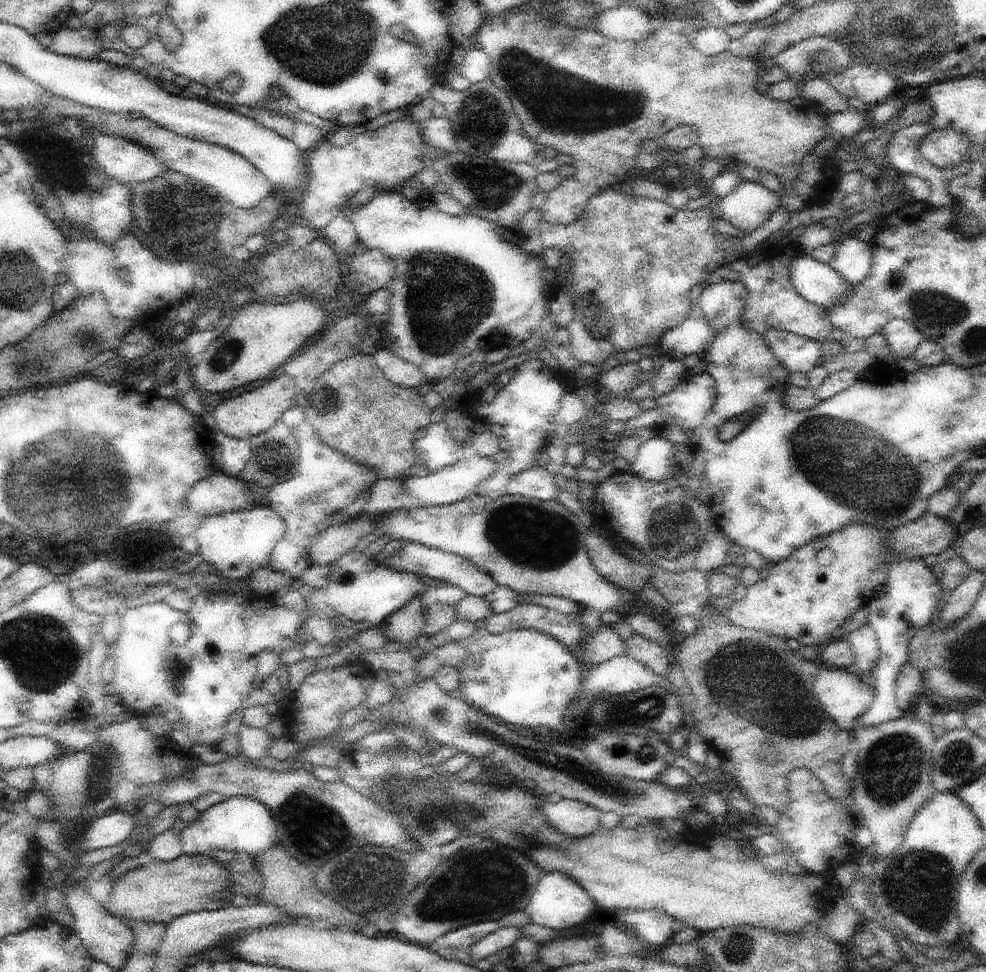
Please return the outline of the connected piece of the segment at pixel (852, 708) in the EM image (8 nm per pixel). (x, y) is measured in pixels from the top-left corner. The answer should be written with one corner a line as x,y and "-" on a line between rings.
821,666
815,680
817,697
827,715
841,728
851,731
858,724
861,716
870,710
875,699
875,688
866,684
860,676
852,675
845,669

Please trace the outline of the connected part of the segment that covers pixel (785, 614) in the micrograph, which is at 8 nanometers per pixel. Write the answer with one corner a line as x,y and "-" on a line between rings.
926,511
915,521
905,522
901,527
879,531
876,526
859,520
845,524
826,536
817,536
795,551
782,562
769,567
766,580
759,580
748,588
747,594
731,604
727,611
728,620
739,627
755,631
772,632
786,640
794,638
804,645
824,646
832,638
835,628
840,628
861,606
871,602
877,588
889,577
889,558
924,559
929,554
942,554
948,547
955,546
961,529
950,520

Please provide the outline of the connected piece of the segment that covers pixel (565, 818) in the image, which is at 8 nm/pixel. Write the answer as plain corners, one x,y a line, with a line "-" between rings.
543,798
541,809
550,824
571,837
588,836
601,825
602,811
576,799
562,799
552,803

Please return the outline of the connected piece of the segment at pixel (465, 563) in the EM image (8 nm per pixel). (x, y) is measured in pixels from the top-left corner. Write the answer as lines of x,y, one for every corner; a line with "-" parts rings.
393,538
374,558
379,565
397,571
412,572
419,577
427,575
436,581
445,580
446,583
452,583
453,585
461,587
463,591
466,591
467,595
483,597
490,594
498,586
497,582
489,573
471,560
436,547
427,547
425,544
409,540
404,541

